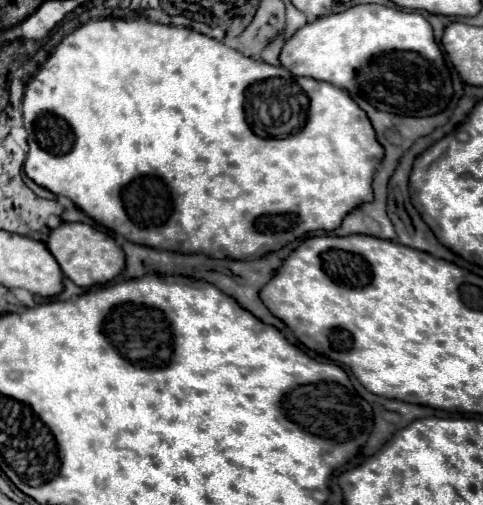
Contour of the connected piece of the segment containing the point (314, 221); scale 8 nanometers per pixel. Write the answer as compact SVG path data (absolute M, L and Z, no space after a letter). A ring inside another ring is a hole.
M141 16L129 20L90 20L68 34L30 80L24 94L22 112L30 146L24 172L38 186L48 188L56 196L70 198L92 220L130 242L178 254L204 254L208 258L258 260L284 248L288 242L306 236L308 232L336 230L346 214L350 214L360 204L374 200L372 178L384 154L384 148L376 140L370 118L342 88L336 88L328 82L316 82L312 78L292 76L284 66L270 66L262 60L242 56L242 52L192 28L164 26L148 22L148 19ZM164 226L180 226L180 230L162 232Z

